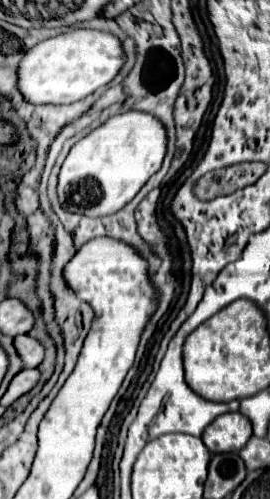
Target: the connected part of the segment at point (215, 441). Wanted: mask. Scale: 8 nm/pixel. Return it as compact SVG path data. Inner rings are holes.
M241 413L219 415L201 435L209 453L235 453L251 439L251 423Z

